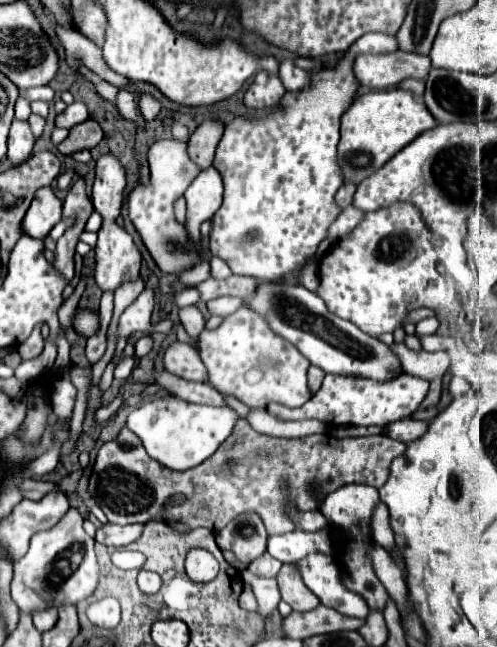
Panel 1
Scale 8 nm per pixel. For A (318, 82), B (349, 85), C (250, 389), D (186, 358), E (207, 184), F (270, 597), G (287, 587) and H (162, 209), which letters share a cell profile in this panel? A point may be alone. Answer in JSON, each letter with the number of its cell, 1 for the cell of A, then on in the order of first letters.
{"A":1,"B":1,"C":2,"D":3,"E":4,"F":5,"G":6,"H":7}

